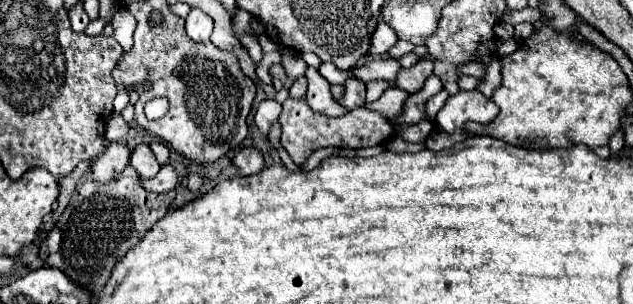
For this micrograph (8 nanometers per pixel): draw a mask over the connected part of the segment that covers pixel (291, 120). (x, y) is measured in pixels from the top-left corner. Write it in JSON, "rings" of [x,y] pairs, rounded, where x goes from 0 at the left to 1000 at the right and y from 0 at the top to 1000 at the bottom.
{"rings":[[[455,319],[445,339],[445,378],[442,378],[439,405],[442,405],[442,424],[445,424],[442,470],[471,549],[477,549],[487,530],[487,516],[499,490],[509,490],[509,484],[569,490],[569,484],[603,477],[603,470],[610,470],[613,457],[622,451],[619,405],[610,385],[603,385],[600,372],[585,365],[578,352],[553,359],[543,385],[518,385],[518,378],[509,378],[509,372],[496,365],[480,326],[461,326],[461,319]]]}

